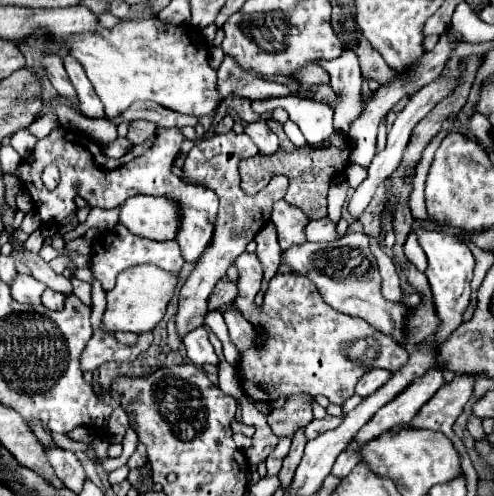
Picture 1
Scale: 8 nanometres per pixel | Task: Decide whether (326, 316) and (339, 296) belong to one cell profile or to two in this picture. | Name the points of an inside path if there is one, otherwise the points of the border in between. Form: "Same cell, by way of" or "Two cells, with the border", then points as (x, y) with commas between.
Two cells, with the border (293, 272), (308, 277), (320, 292), (322, 299), (332, 309), (352, 317), (360, 317), (360, 319), (367, 321), (379, 332), (382, 332)

